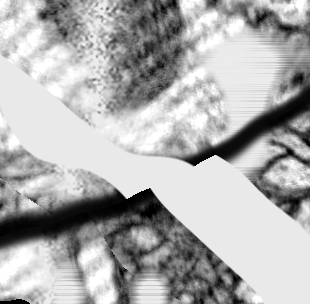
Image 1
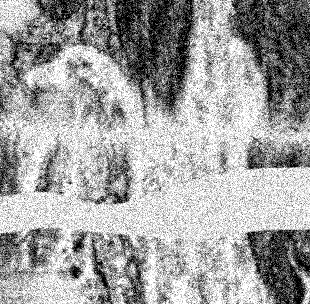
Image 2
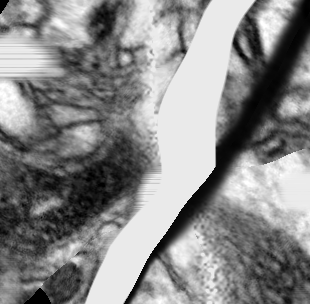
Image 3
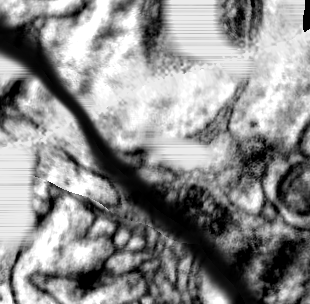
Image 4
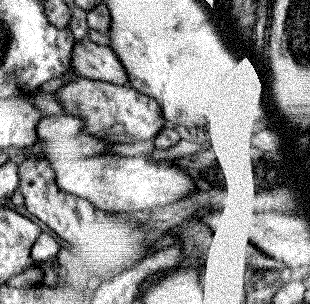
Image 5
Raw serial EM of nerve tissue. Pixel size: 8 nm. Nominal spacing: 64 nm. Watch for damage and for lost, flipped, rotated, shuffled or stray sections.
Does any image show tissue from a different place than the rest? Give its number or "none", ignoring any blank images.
2

